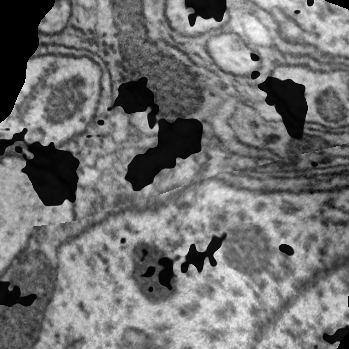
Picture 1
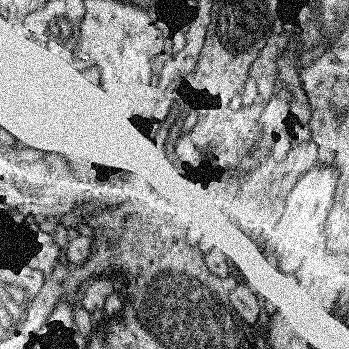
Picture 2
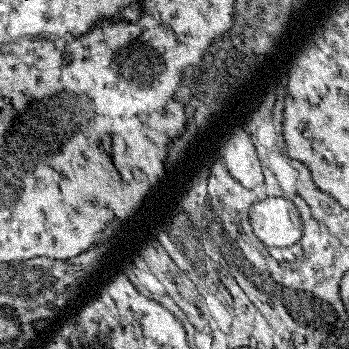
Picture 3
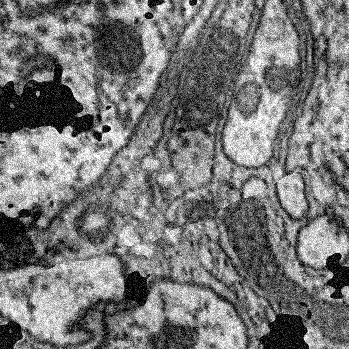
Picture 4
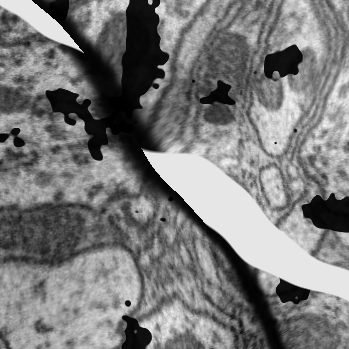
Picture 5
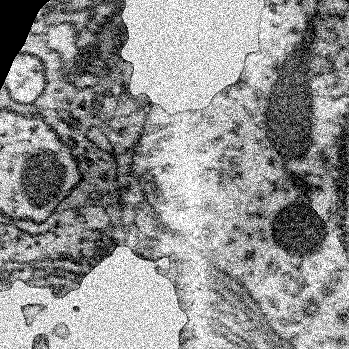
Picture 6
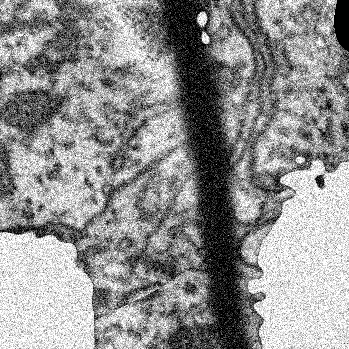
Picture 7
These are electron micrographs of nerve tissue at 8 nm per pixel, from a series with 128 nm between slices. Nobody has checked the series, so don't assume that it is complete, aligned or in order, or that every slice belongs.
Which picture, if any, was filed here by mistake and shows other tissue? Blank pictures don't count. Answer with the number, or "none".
2

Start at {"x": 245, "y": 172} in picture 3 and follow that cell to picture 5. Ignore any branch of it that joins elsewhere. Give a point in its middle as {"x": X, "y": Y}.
{"x": 271, "y": 182}

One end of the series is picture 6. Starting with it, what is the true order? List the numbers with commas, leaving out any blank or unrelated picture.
6, 1, 5, 4, 7, 3

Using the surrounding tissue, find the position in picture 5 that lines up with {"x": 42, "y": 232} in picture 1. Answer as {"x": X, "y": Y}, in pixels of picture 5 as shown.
{"x": 107, "y": 240}

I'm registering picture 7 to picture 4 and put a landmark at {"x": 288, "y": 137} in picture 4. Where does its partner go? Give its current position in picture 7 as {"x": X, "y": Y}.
{"x": 261, "y": 134}

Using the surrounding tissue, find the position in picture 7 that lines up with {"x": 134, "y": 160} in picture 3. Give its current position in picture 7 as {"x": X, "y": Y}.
{"x": 149, "y": 127}

